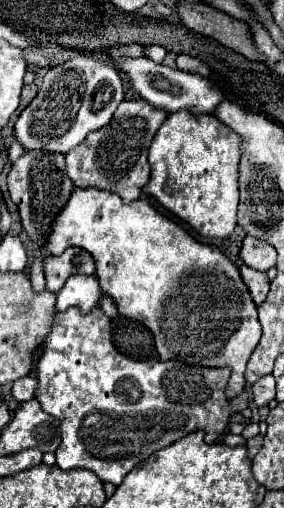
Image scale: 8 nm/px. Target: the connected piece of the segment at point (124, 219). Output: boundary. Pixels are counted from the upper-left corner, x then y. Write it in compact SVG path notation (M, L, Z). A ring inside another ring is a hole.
M75 188L69 204L65 206L65 212L57 216L53 236L49 236L49 252L53 256L59 256L69 247L79 247L91 252L97 264L101 290L115 300L119 312L125 318L137 320L153 332L161 360L179 360L191 366L207 368L229 366L231 378L229 388L225 390L227 400L233 400L243 392L245 364L259 344L261 324L257 318L257 306L253 304L251 294L239 276L239 270L235 268L235 264L231 264L229 258L219 252L219 248L197 242L179 224L159 214L147 198L123 204L117 194L99 188Z

